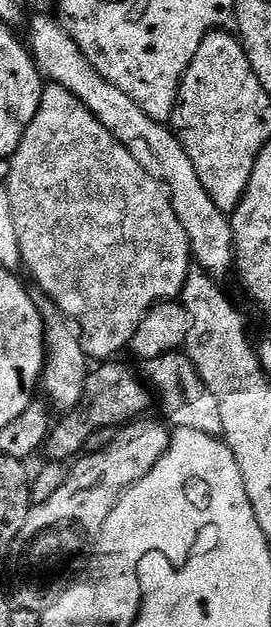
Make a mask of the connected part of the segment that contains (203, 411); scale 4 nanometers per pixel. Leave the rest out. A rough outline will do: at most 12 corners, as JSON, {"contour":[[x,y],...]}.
{"contour":[[182,351],[142,365],[172,429],[223,436],[221,406]]}

